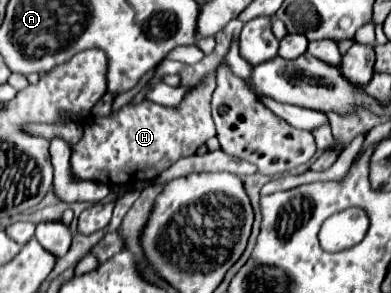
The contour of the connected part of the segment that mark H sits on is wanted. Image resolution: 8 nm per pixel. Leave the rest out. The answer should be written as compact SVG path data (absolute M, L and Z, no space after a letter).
M208 73L188 89L176 109L152 101L142 101L124 105L108 117L86 119L82 139L72 147L72 175L82 181L100 181L114 187L130 185L132 181L154 181L172 163L194 155L200 145L216 135L210 115L210 99L214 89L216 73Z

